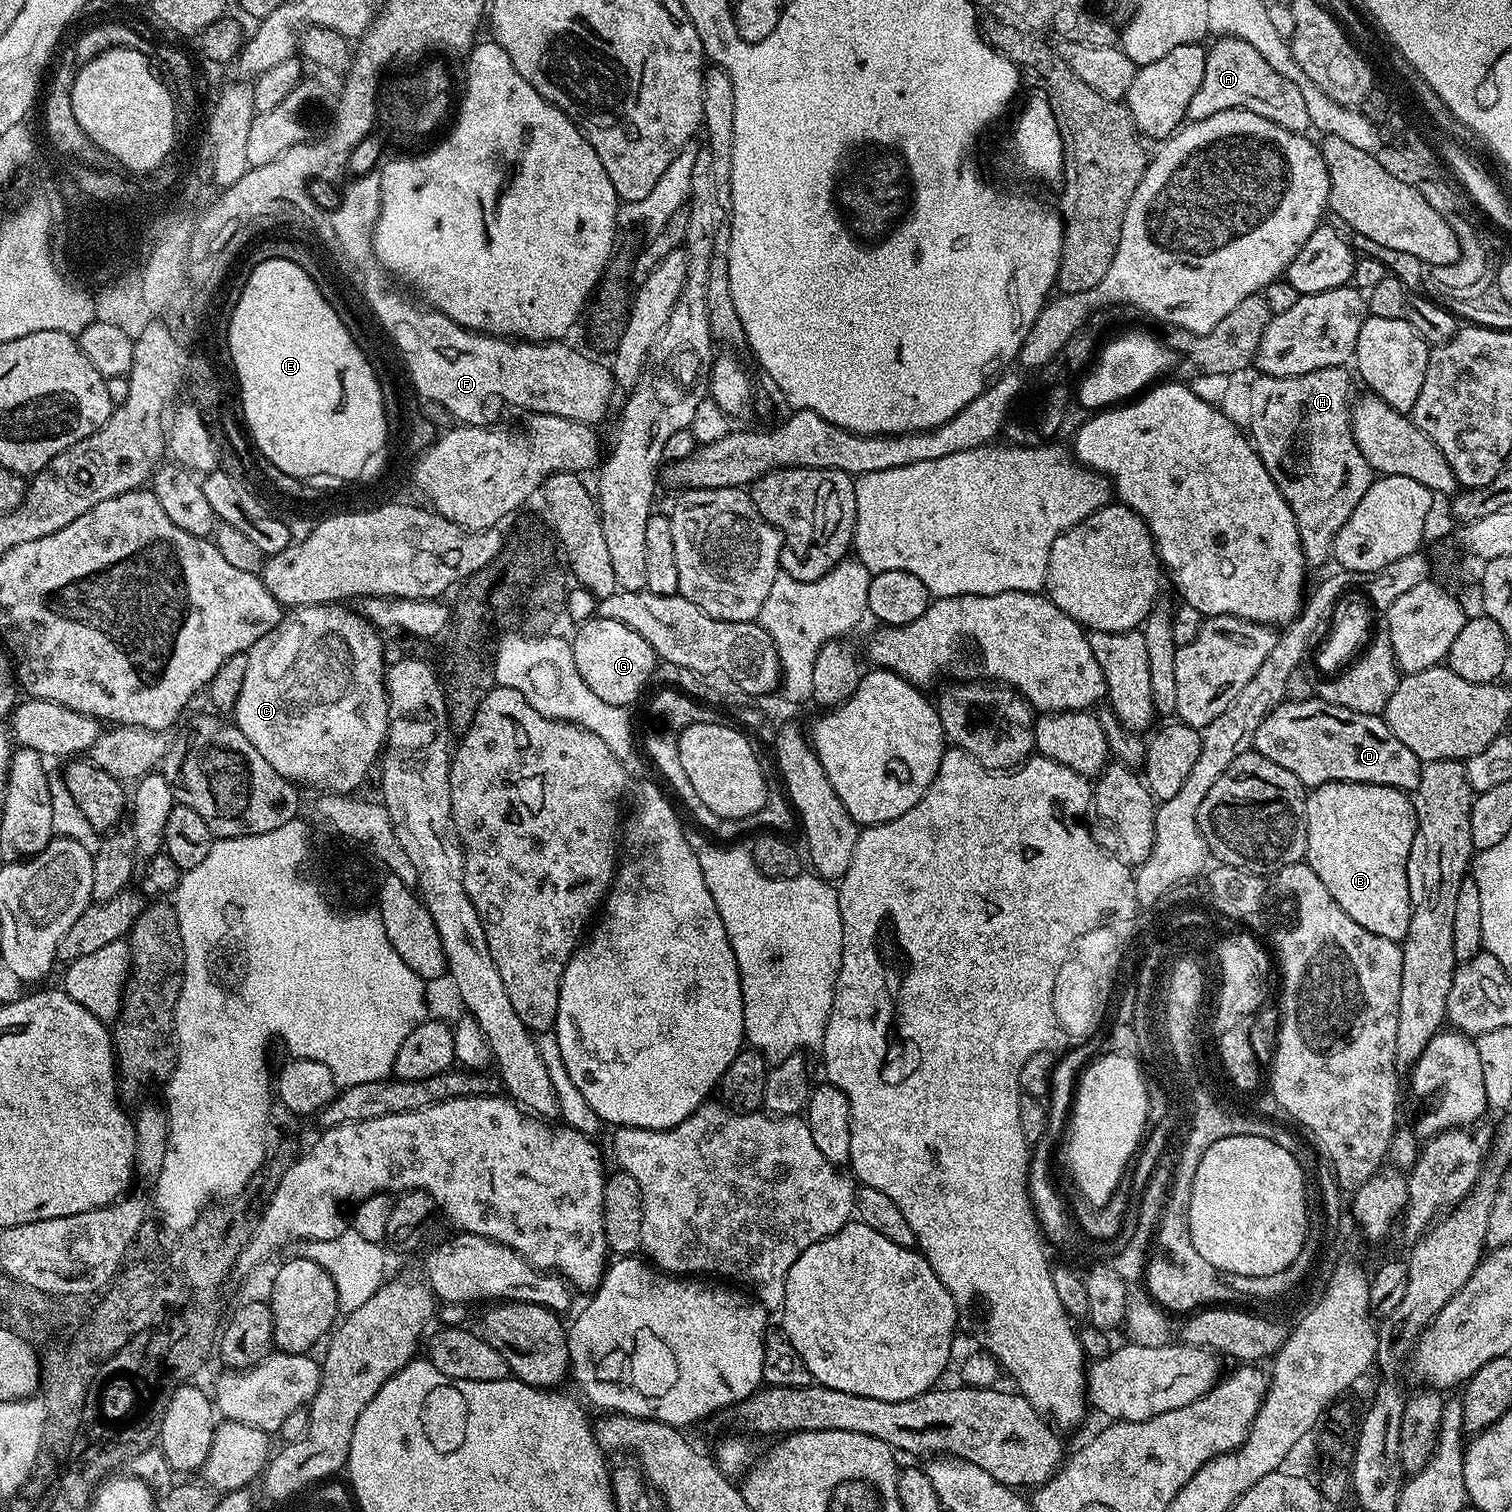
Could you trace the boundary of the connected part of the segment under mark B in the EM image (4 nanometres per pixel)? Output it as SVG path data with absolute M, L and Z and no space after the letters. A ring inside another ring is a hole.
M1330 782L1311 789L1307 793L1304 805L1306 806L1304 821L1308 835L1306 863L1314 870L1314 874L1318 874L1322 886L1326 886L1326 890L1330 890L1330 898L1334 898L1334 902L1338 902L1338 906L1342 906L1342 910L1346 910L1346 914L1350 914L1350 918L1354 918L1354 922L1358 922L1358 926L1370 930L1370 934L1382 934L1382 938L1390 938L1397 942L1403 941L1404 936L1410 930L1410 914L1412 913L1410 886L1406 878L1406 862L1410 858L1410 846L1414 846L1414 834L1416 833L1416 806L1413 797L1400 788L1391 788L1381 784Z

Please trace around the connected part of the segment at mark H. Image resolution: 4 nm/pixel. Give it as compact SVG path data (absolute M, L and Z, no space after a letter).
M1341 366L1338 368L1314 370L1310 374L1298 374L1297 376L1266 376L1260 374L1257 375L1257 380L1248 388L1249 429L1247 428L1247 431L1250 433L1250 439L1256 449L1256 453L1262 458L1262 462L1266 466L1270 478L1274 478L1274 486L1278 486L1282 498L1286 498L1286 502L1294 514L1294 522L1298 526L1298 538L1302 542L1304 558L1309 565L1329 563L1332 554L1332 539L1336 537L1336 531L1346 522L1346 518L1350 518L1354 506L1362 498L1362 494L1366 494L1366 490L1370 487L1374 479L1372 467L1368 465L1366 458L1362 458L1362 450L1358 450L1358 446L1352 437L1352 418L1350 415L1347 371L1349 372L1347 367Z

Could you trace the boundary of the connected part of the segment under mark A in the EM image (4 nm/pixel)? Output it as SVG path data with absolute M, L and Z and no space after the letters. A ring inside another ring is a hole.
M1220 38L1215 42L1213 48L1207 49L1202 86L1198 86L1194 98L1190 98L1189 121L1210 118L1210 114L1222 110L1245 108L1254 114L1262 114L1262 118L1270 118L1270 122L1291 132L1304 134L1309 131L1312 119L1306 114L1306 98L1302 98L1299 83L1282 78L1282 74L1278 74L1252 44L1231 38Z

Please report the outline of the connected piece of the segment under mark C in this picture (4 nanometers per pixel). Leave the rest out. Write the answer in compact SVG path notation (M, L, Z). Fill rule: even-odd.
M311 604L309 608L291 609L281 619L280 625L258 638L254 646L248 649L248 665L246 666L246 682L242 682L242 694L238 694L238 702L234 709L234 723L237 728L250 738L254 750L278 770L286 779L297 785L313 784L317 790L338 793L355 793L356 787L368 776L368 771L374 768L382 749L388 739L390 721L388 719L388 698L384 694L384 673L386 671L386 659L384 660L384 644L380 641L381 633L359 611L351 612L351 607L334 604Z

